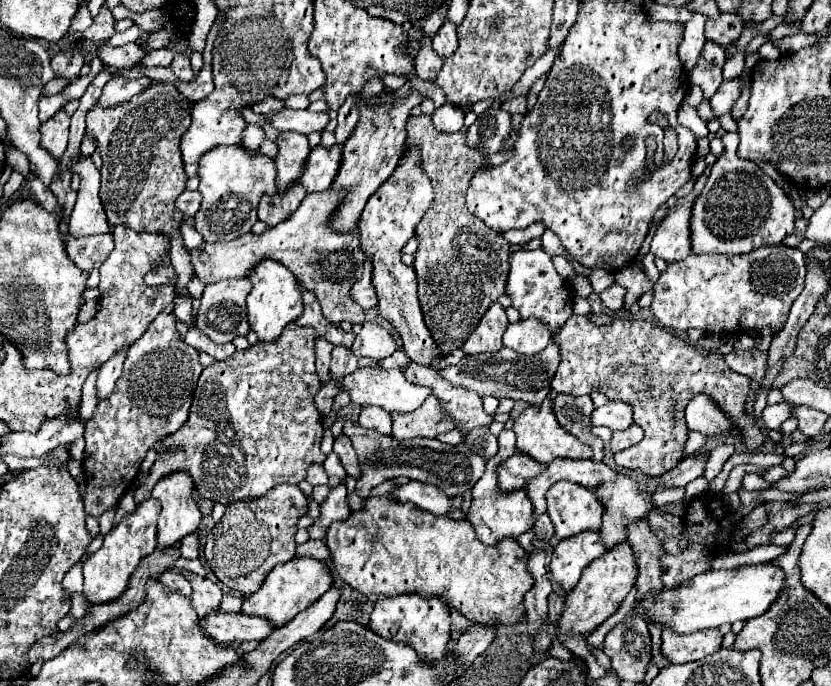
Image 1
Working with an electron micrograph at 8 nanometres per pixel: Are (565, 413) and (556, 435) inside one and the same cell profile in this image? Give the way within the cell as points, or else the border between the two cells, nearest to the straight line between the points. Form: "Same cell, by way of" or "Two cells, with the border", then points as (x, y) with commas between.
Two cells, with the border (552, 399), (552, 410), (556, 415), (559, 425), (577, 438)

